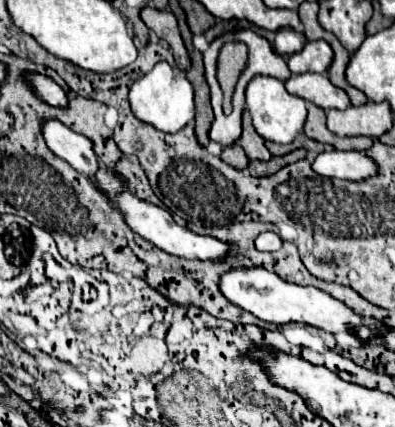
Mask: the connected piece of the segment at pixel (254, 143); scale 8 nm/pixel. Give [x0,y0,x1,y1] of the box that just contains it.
[239,109,271,161]

